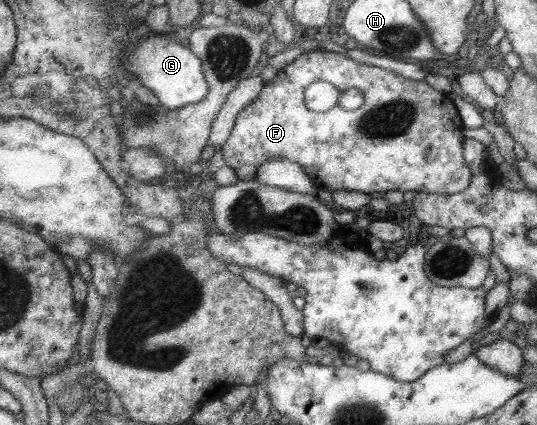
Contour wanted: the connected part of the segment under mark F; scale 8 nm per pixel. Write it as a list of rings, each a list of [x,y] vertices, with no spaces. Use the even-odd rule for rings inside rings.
[[[323,49],[302,53],[299,57],[295,58],[295,61],[292,61],[289,65],[277,70],[274,78],[264,83],[260,89],[260,94],[255,97],[249,105],[240,109],[239,113],[235,114],[230,134],[227,136],[225,143],[223,143],[222,148],[220,149],[222,161],[224,161],[224,164],[231,169],[237,169],[244,165],[250,165],[251,167],[257,168],[264,161],[267,161],[272,157],[284,157],[285,159],[299,165],[299,167],[301,167],[301,171],[307,175],[307,177],[313,182],[313,185],[320,190],[322,195],[325,191],[339,190],[356,191],[364,194],[393,190],[400,191],[401,193],[404,191],[418,191],[436,194],[459,193],[467,187],[467,184],[470,183],[470,169],[466,166],[462,156],[462,139],[464,137],[461,137],[461,131],[463,131],[464,127],[461,127],[461,121],[459,121],[459,117],[457,117],[457,110],[454,105],[451,105],[451,101],[447,99],[447,96],[448,94],[431,88],[424,81],[405,79],[404,77],[395,75],[386,69],[379,69],[378,67],[371,67],[370,65],[353,61],[351,58],[348,58],[343,54]],[[316,81],[329,83],[329,85],[332,85],[340,94],[346,89],[351,89],[351,87],[357,88],[361,93],[363,93],[363,102],[360,107],[353,110],[345,110],[336,103],[333,107],[322,112],[311,111],[310,109],[307,109],[303,95],[305,88]]]

